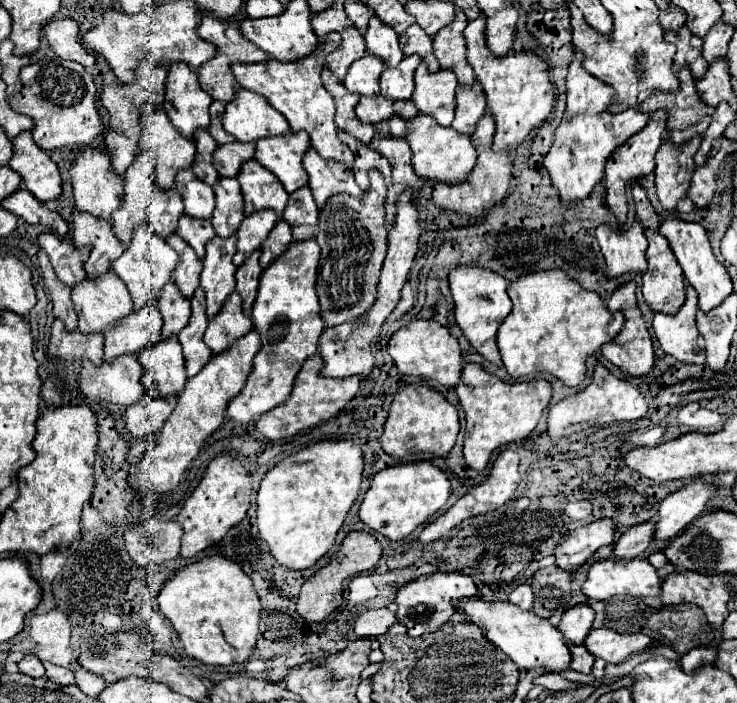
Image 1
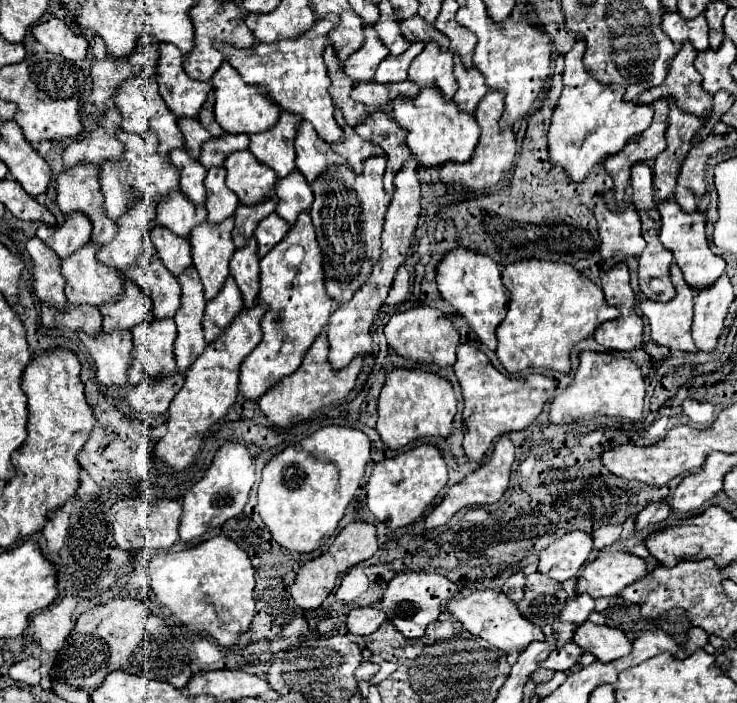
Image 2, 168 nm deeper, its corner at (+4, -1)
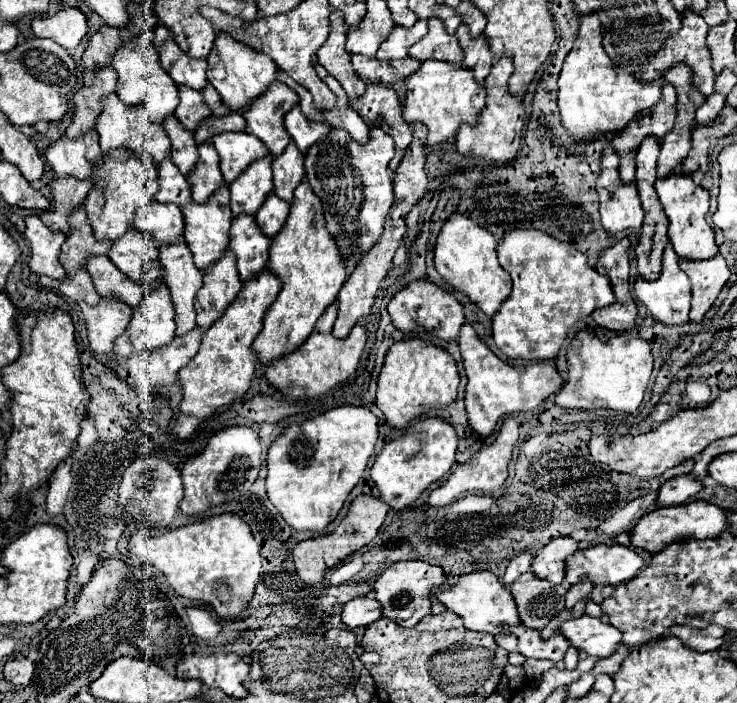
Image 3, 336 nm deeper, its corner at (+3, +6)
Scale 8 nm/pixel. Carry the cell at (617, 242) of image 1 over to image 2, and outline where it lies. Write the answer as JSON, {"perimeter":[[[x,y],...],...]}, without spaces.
{"perimeter":[[[603,199],[597,201],[595,219],[601,239],[601,257],[609,259],[617,253],[639,257],[645,249],[645,239],[641,237],[641,221],[633,205],[623,213],[613,213],[607,209]]]}

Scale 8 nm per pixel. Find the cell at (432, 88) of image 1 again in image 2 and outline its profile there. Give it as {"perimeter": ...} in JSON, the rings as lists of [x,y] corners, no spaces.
{"perimeter":[[[435,43],[425,45],[423,53],[409,67],[409,81],[417,87],[437,87],[443,99],[449,101],[457,87],[451,51],[439,51]]]}

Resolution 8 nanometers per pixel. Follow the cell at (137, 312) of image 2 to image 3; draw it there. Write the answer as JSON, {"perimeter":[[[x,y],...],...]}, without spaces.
{"perimeter":[[[88,256],[86,270],[90,272],[100,296],[116,296],[132,308],[136,308],[136,304],[144,298],[142,284],[132,282],[126,274],[122,274],[108,256]]]}

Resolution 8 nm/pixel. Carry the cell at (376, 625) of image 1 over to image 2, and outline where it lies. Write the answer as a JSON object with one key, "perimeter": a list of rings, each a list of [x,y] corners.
{"perimeter":[[[359,607],[353,609],[347,617],[347,629],[353,635],[371,635],[373,631],[379,629],[379,625],[385,621],[387,617],[383,615],[381,609],[375,607]]]}

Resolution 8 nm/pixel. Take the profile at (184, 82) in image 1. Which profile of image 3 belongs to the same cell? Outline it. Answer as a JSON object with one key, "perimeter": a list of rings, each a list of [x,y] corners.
{"perimeter":[[[160,24],[156,28],[154,44],[160,52],[162,66],[168,70],[168,74],[172,76],[172,80],[176,84],[184,84],[184,86],[190,86],[194,90],[202,90],[206,86],[206,82],[208,82],[206,80],[206,68],[208,68],[206,58],[188,56],[174,42],[174,34],[164,24]]]}

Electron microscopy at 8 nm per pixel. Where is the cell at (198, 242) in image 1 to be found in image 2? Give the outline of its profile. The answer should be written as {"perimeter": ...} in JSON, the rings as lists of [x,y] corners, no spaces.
{"perimeter":[[[175,191],[167,203],[157,205],[157,225],[173,231],[179,237],[189,237],[189,233],[207,221],[207,209],[195,207],[181,191]]]}

